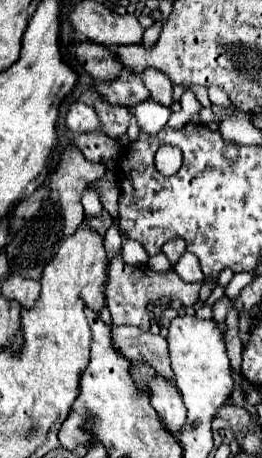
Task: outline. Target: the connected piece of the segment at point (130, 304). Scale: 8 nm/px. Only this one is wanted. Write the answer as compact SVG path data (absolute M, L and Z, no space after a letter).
M119 249L109 265L109 281L107 281L105 297L107 297L107 307L111 311L113 323L135 325L141 331L149 331L151 323L147 317L147 305L155 303L161 297L171 297L171 299L177 297L184 307L192 307L199 301L199 289L201 289L201 283L185 283L171 269L157 273L147 265L129 265L123 261L121 249Z

